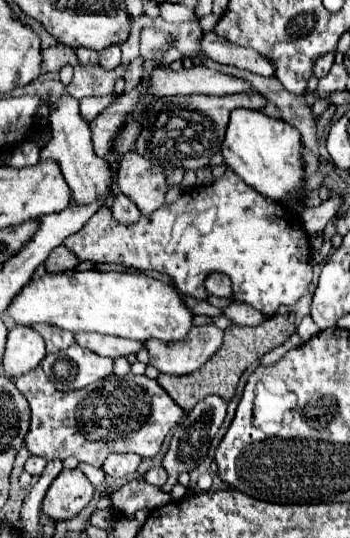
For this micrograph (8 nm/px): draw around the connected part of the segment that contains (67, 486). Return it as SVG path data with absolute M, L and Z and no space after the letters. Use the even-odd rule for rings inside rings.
M62 469L62 473L48 487L42 509L54 521L68 521L76 517L94 497L94 485L80 469Z

